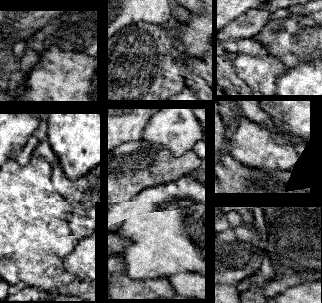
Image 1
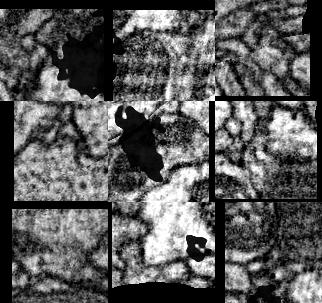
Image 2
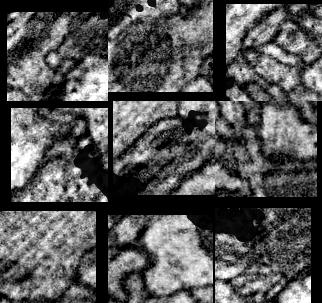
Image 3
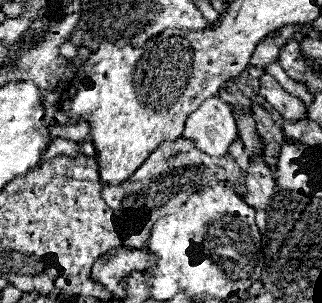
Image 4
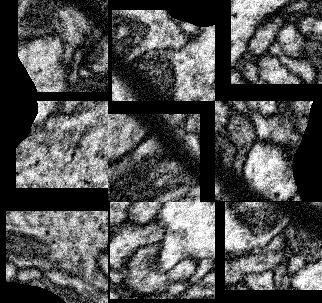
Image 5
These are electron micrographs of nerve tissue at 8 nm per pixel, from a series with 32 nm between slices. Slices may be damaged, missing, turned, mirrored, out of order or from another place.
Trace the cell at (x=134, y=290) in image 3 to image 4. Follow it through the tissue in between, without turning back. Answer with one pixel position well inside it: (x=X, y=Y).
(x=137, y=302)

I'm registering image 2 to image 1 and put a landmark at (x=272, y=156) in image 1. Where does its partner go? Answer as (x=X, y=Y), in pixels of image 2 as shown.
(x=306, y=143)

